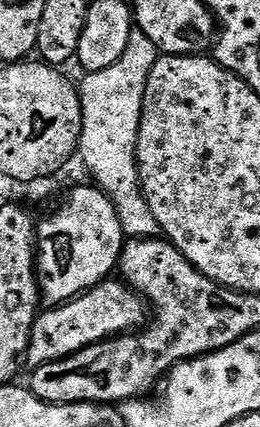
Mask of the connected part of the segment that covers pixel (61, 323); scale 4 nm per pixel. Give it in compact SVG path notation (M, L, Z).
M111 277L104 283L97 283L92 290L78 295L69 303L51 306L46 309L50 311L43 310L35 318L30 328L30 347L24 356L25 362L30 362L31 368L42 367L53 359L75 355L77 351L106 339L133 332L143 322L142 307L143 300L117 278Z

